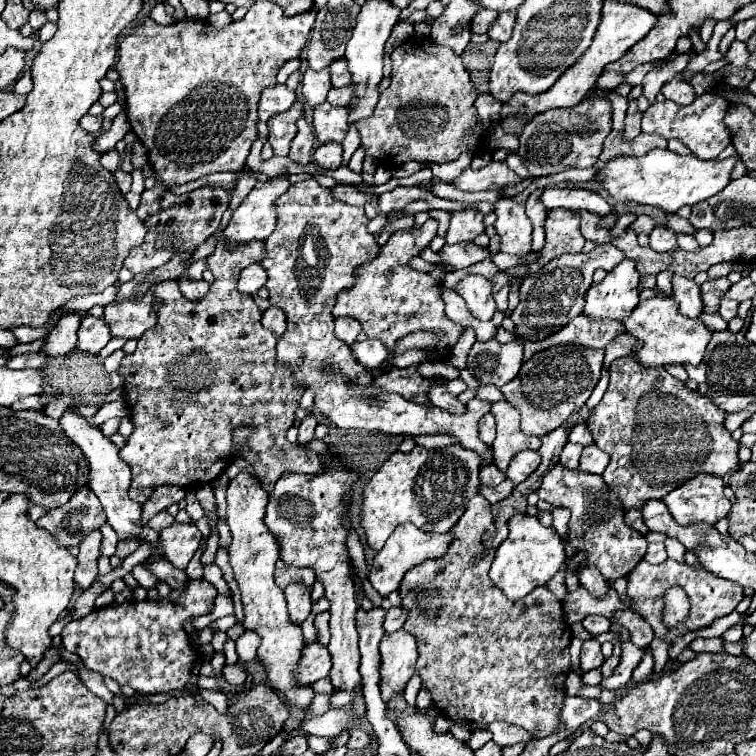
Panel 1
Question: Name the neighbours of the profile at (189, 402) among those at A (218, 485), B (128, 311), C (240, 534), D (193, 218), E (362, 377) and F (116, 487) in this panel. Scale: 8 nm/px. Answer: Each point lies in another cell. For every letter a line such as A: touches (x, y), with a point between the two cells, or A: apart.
A: touches (216, 477)
B: touches (157, 306)
C: touches (262, 485)
D: touches (171, 257)
E: touches (285, 367)
F: touches (130, 479)

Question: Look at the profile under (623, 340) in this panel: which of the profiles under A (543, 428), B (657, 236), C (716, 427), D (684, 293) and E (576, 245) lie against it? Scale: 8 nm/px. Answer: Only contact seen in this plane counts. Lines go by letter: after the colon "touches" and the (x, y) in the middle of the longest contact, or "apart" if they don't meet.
A: touches (603, 358)
B: apart
C: touches (617, 358)
D: apart
E: apart

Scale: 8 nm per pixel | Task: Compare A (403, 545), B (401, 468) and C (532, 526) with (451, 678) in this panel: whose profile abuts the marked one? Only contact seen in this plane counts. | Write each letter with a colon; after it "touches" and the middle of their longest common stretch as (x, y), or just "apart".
A: touches (427, 558)
B: touches (464, 511)
C: touches (502, 590)

